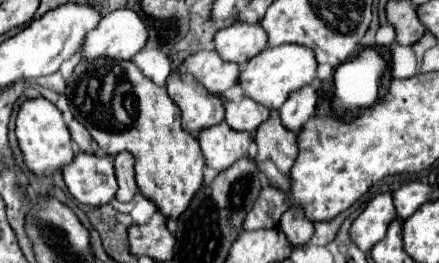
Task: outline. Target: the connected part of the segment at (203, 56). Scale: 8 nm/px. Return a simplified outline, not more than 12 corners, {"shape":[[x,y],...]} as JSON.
{"shape":[[200,50],[178,66],[208,92],[238,84],[240,66]]}

